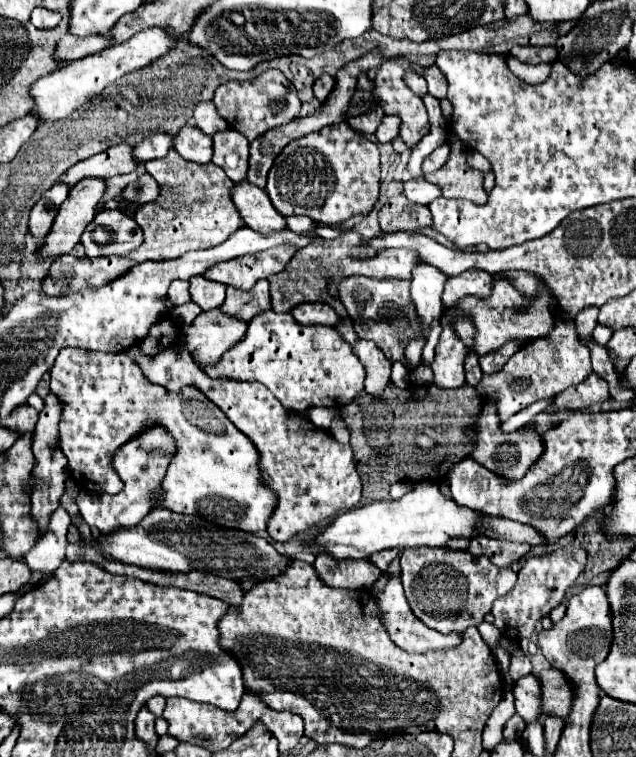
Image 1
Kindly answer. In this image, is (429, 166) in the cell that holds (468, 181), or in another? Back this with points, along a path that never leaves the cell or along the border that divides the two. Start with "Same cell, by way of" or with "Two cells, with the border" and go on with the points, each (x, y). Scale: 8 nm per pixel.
Two cells, with the border (424, 175), (434, 174), (435, 172), (437, 172), (437, 170), (440, 170), (443, 166), (445, 166), (445, 164), (450, 160), (450, 143), (448, 141)

